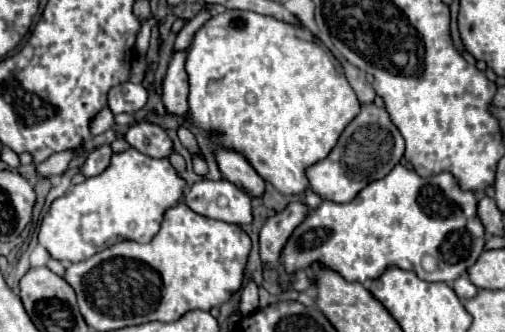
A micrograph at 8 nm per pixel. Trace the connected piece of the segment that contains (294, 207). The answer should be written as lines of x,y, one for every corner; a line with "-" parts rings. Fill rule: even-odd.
293,201
283,211
265,221
259,233
259,253
265,267
273,267
275,263
279,263
279,251
283,249
283,243
287,243
293,229
303,223
309,211
311,207
307,203

